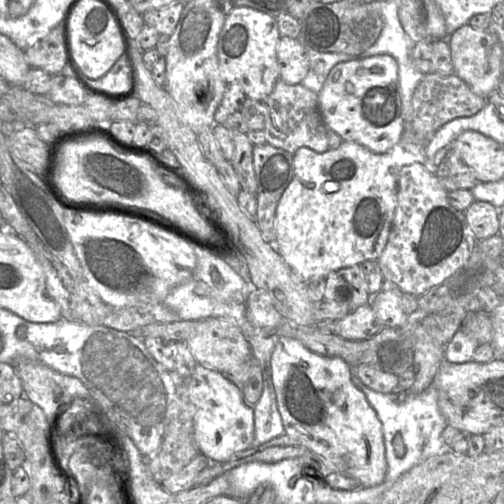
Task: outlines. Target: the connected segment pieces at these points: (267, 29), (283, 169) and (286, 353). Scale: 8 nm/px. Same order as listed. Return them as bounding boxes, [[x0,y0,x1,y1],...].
[[217,7,280,100],[253,144,294,252],[270,337,387,487]]

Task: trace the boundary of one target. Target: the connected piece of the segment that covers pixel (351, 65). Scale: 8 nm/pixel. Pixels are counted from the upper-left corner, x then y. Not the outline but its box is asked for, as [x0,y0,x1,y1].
[318,55,405,154]

